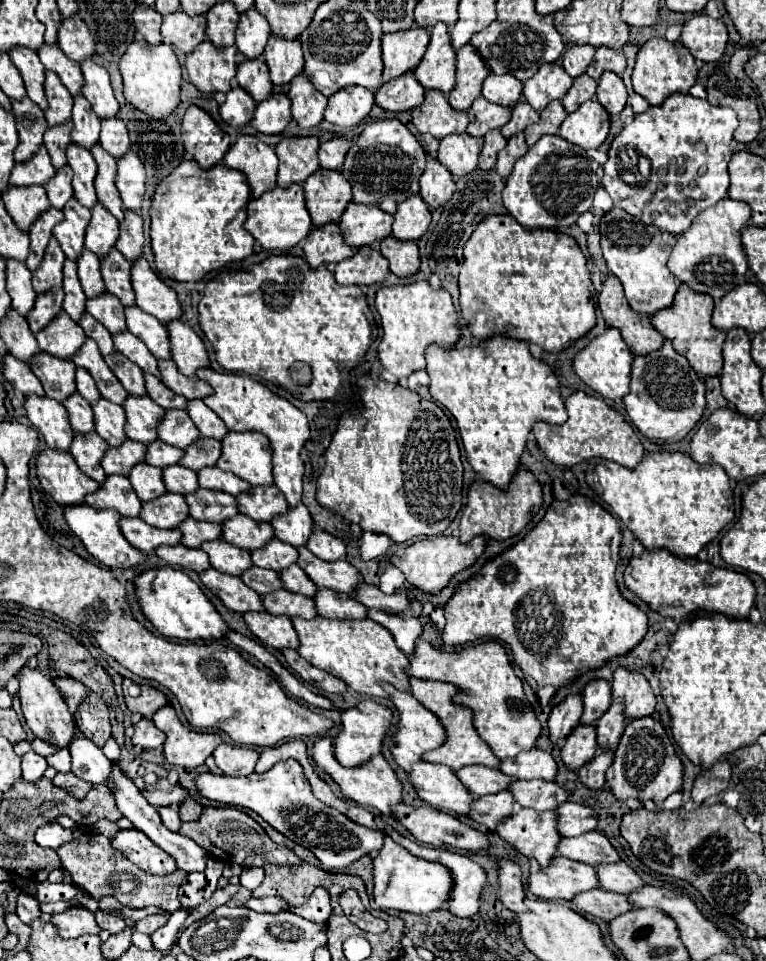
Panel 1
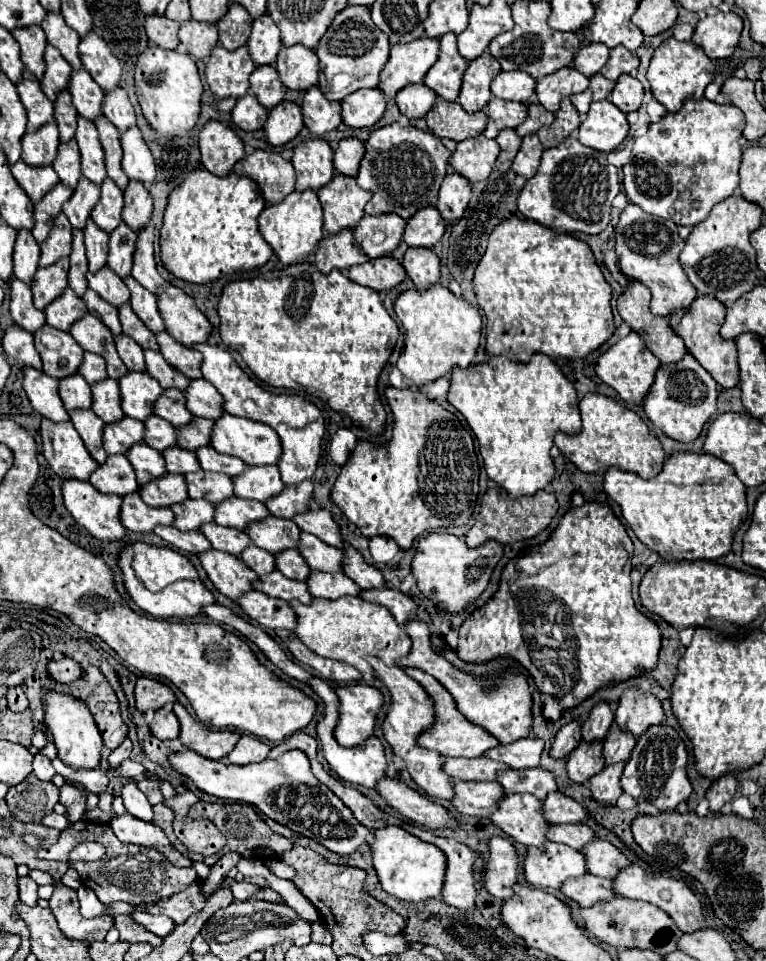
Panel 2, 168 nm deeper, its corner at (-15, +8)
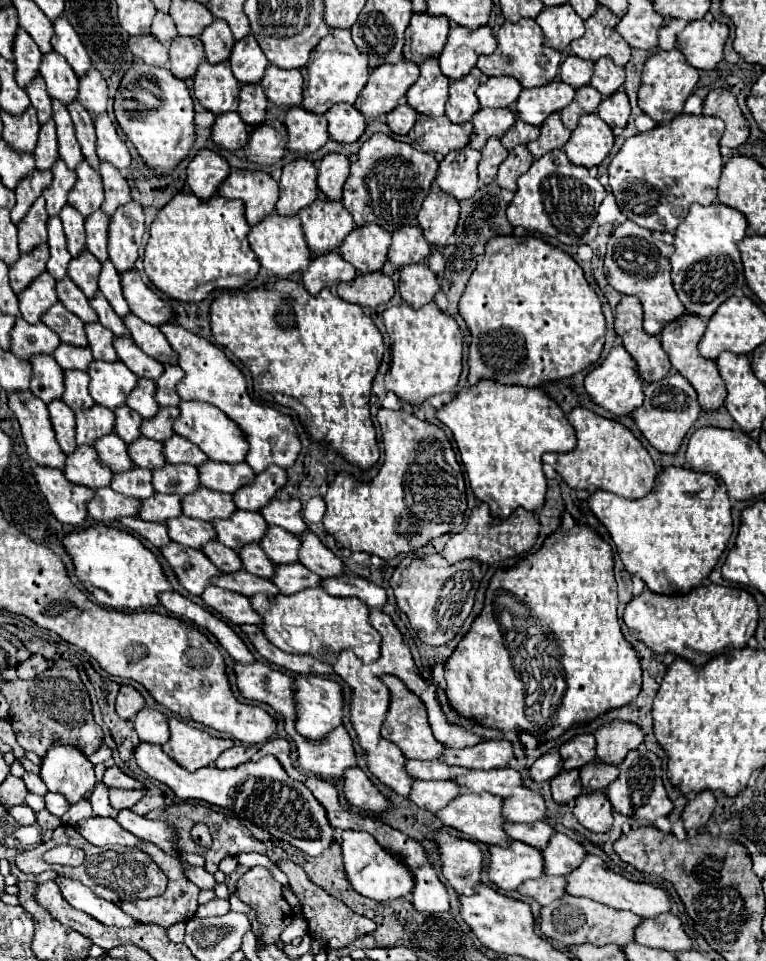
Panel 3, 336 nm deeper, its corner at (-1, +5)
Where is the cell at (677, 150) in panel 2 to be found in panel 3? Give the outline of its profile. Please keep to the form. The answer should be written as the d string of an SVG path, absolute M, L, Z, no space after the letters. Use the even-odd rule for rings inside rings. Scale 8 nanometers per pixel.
M680 114L666 124L658 124L648 132L628 138L608 166L610 190L616 198L616 204L620 206L620 212L642 228L674 232L678 224L686 218L690 204L698 202L702 206L708 206L716 202L716 186L722 174L722 156L718 146L722 132L724 132L724 124L718 118Z

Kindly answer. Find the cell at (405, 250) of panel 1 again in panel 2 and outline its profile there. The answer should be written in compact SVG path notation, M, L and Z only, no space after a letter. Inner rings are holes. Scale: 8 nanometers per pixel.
M408 249L402 265L416 289L428 289L440 279L440 259L434 249Z

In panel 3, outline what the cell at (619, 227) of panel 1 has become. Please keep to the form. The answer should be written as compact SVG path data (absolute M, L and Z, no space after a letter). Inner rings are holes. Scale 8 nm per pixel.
M630 220L614 228L608 240L608 252L604 258L604 276L608 284L620 294L636 296L644 306L644 330L650 336L658 336L662 328L684 314L684 304L678 300L670 280L670 256L674 246L654 238L646 228L638 228Z

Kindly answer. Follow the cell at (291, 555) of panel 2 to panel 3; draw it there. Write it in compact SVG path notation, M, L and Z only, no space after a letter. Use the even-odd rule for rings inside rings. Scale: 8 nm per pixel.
M246 544L246 548L238 550L238 556L242 556L242 568L250 574L256 574L260 578L270 578L274 572L274 564L264 554L260 544Z

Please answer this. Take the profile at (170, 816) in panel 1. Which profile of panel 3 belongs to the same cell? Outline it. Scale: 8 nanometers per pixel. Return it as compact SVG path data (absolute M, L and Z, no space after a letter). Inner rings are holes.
M118 766L106 768L102 782L104 782L108 788L142 788L142 784L140 784L138 780L126 776Z

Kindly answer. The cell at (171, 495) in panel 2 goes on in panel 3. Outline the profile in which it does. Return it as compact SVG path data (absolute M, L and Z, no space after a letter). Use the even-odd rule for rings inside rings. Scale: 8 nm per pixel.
M132 466L130 472L118 472L118 474L112 476L110 488L114 492L124 494L124 496L132 496L132 498L144 500L144 498L148 498L148 496L154 494L154 488L152 488L150 480L152 480L150 470Z

